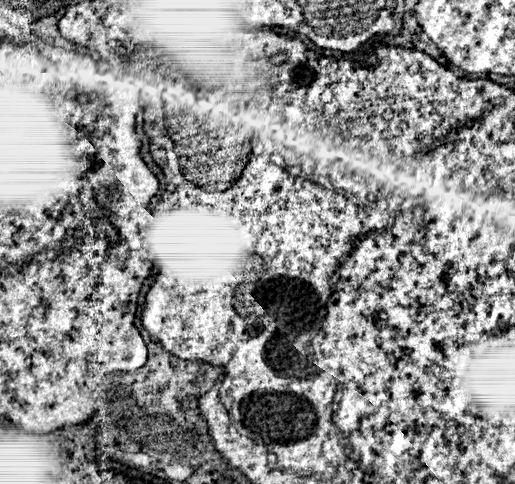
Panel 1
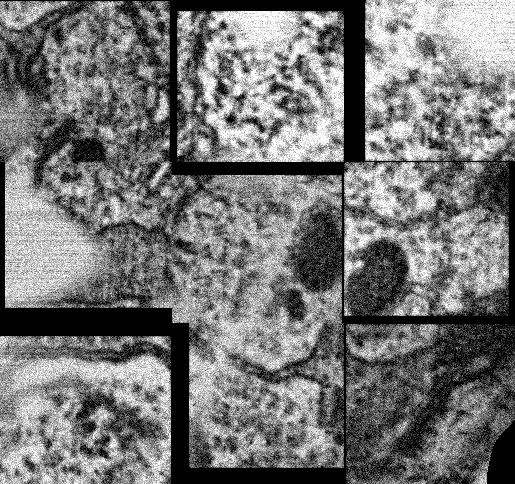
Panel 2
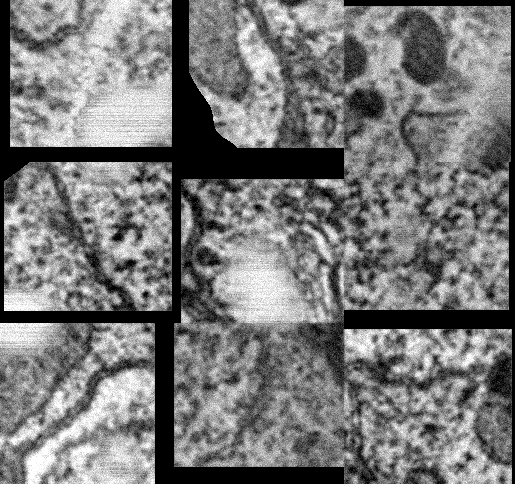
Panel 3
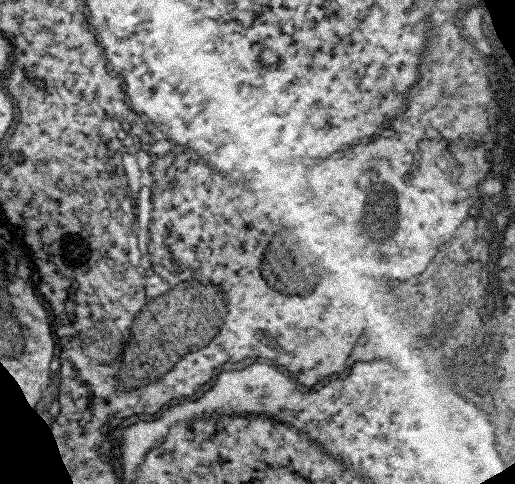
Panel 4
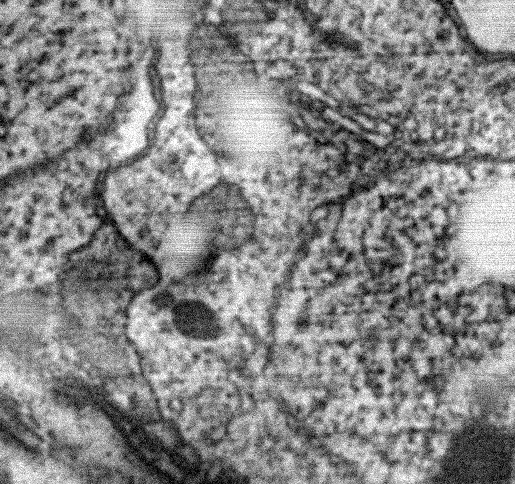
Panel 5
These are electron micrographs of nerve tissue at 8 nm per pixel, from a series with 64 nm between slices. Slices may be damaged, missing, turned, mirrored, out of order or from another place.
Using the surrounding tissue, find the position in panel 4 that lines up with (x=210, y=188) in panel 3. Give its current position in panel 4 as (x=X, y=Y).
(x=31, y=87)

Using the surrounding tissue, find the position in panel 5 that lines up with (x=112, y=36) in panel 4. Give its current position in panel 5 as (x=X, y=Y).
(x=506, y=175)

